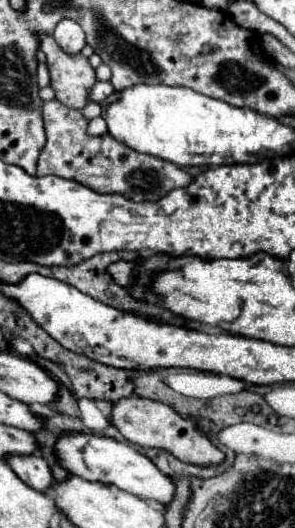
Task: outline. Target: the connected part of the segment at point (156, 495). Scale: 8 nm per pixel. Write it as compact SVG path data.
M61 433L61 437L57 437L57 441L55 441L53 455L57 457L57 463L73 475L79 475L87 481L99 481L99 483L115 485L127 493L133 493L141 499L157 501L161 505L167 505L173 497L173 491L175 491L169 475L161 473L151 463L149 457L139 453L129 443L121 443L121 441L115 441L111 437L105 437L105 435Z

